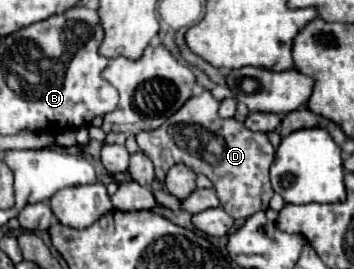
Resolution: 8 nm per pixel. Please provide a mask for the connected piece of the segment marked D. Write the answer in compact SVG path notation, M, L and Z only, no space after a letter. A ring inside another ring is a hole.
M210 91L194 95L158 129L138 133L136 143L154 163L158 181L166 179L172 165L184 163L194 173L204 173L214 183L220 205L232 219L246 219L256 211L266 211L268 201L274 195L268 179L274 147L266 133L254 133L236 119L220 119L218 105L220 103L210 95Z

